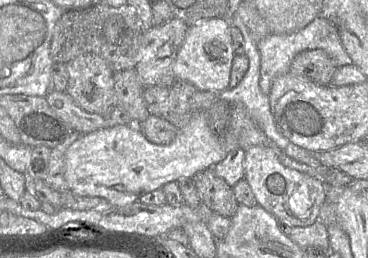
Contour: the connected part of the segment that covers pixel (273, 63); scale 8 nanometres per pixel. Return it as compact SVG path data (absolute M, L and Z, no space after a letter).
M318 16L301 30L289 34L269 34L258 42L261 57L259 86L262 92L269 95L274 79L289 72L295 56L302 51L313 49L322 49L328 53L337 68L352 64L349 54L341 44L337 28L327 19Z

